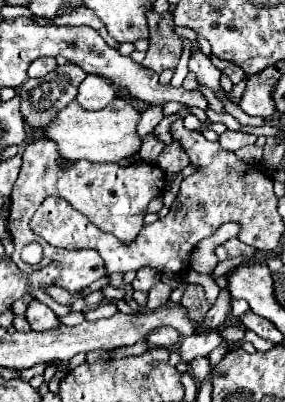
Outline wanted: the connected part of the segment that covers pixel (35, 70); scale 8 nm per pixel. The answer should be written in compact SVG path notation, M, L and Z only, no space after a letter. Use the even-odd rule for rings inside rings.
M37 58L31 66L29 66L29 78L41 78L49 72L53 72L57 68L55 58Z

